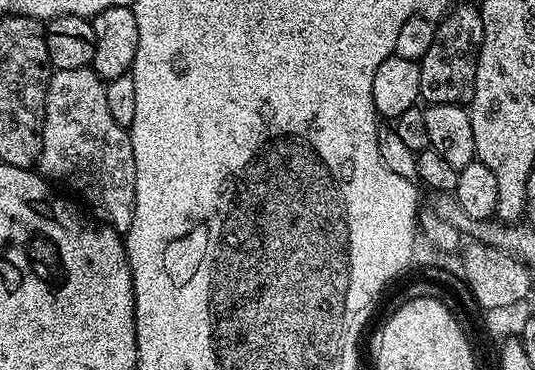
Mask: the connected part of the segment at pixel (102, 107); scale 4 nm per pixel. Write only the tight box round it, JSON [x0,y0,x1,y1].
[36,68,136,231]

